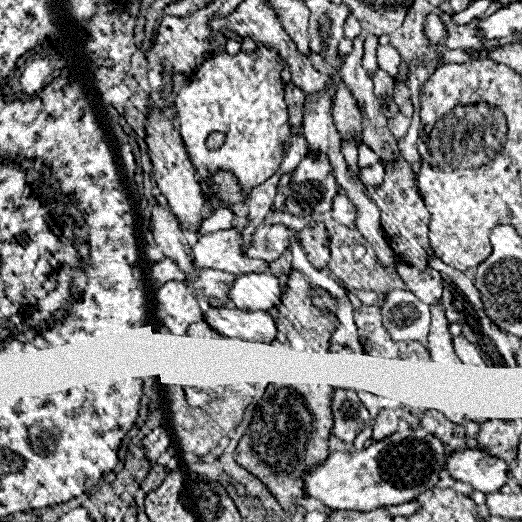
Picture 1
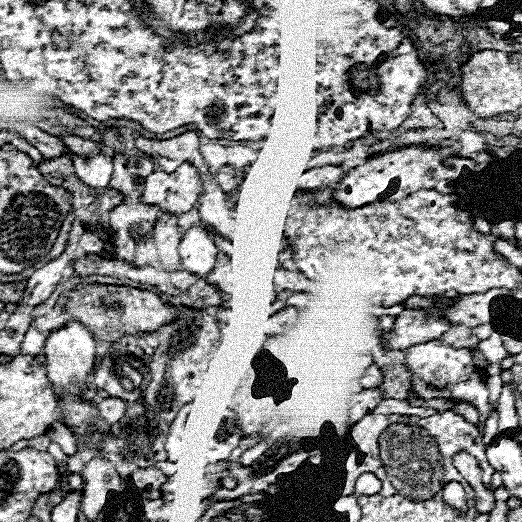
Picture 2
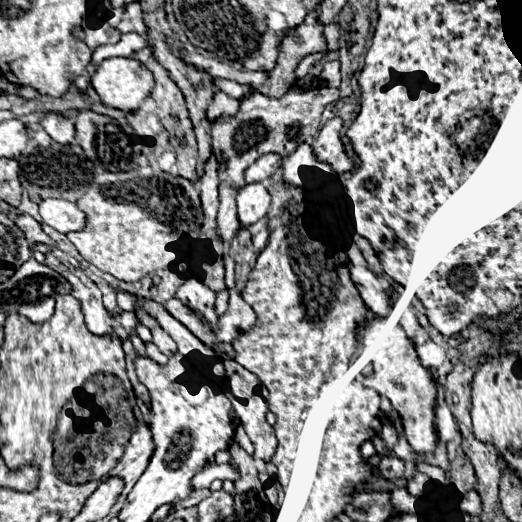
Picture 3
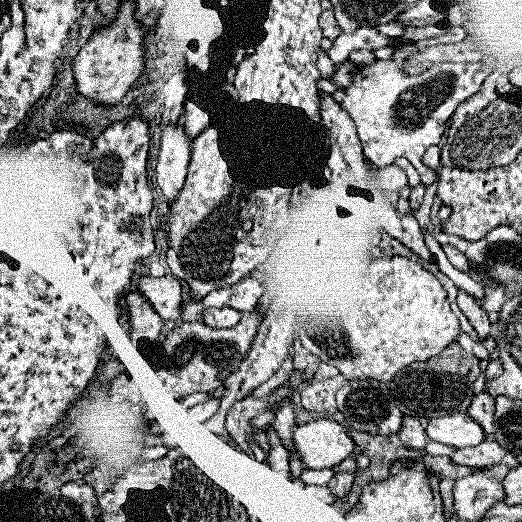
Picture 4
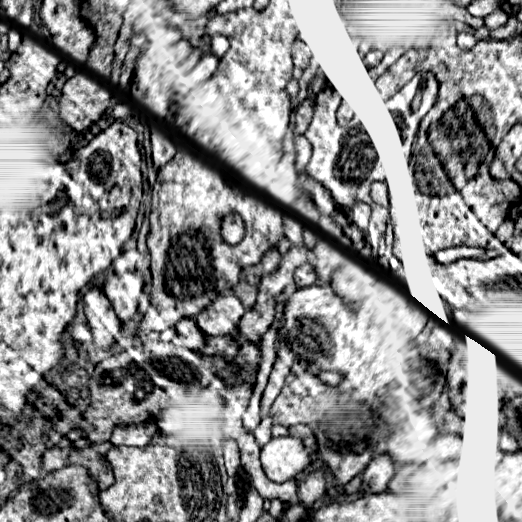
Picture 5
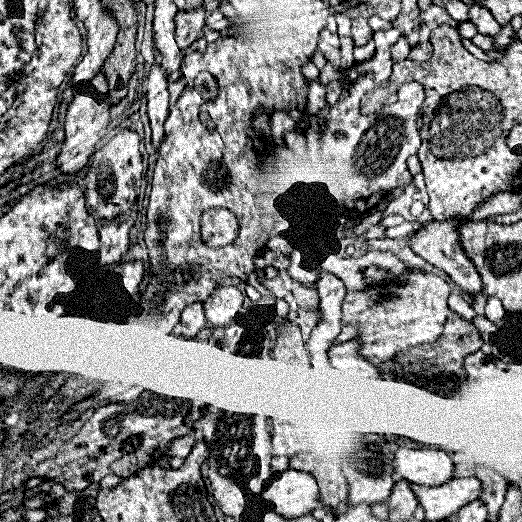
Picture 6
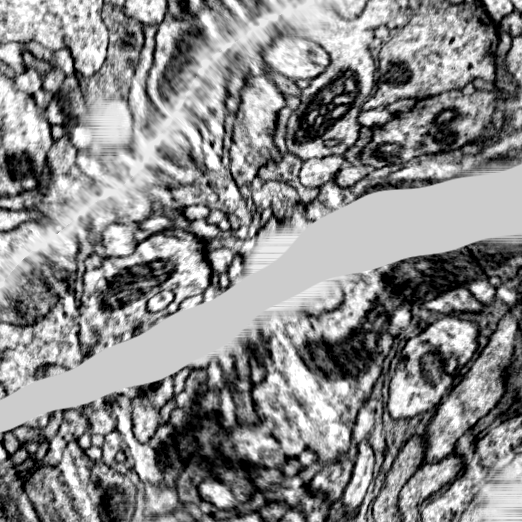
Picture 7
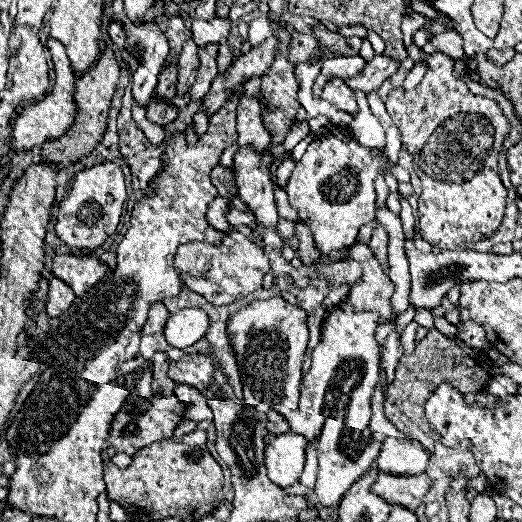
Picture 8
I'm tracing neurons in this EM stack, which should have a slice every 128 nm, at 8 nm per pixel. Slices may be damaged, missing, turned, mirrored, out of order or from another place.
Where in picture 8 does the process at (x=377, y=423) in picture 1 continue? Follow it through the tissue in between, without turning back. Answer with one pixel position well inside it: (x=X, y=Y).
(x=402, y=519)

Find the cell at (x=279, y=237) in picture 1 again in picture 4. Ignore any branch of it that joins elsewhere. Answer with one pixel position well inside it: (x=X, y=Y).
(x=193, y=358)

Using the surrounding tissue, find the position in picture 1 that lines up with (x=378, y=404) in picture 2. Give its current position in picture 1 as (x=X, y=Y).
(x=396, y=168)

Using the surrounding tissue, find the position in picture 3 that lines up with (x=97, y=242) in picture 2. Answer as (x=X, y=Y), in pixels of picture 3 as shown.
(x=224, y=100)

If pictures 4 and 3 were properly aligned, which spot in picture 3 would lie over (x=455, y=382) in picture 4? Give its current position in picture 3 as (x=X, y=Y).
(x=39, y=181)

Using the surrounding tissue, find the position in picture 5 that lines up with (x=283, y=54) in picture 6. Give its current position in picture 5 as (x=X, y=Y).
(x=259, y=86)

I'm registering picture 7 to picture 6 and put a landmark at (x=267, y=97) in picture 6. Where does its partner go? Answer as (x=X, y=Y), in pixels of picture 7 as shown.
(x=226, y=396)

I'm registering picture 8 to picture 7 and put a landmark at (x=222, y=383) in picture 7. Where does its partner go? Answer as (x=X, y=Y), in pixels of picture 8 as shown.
(x=265, y=137)

